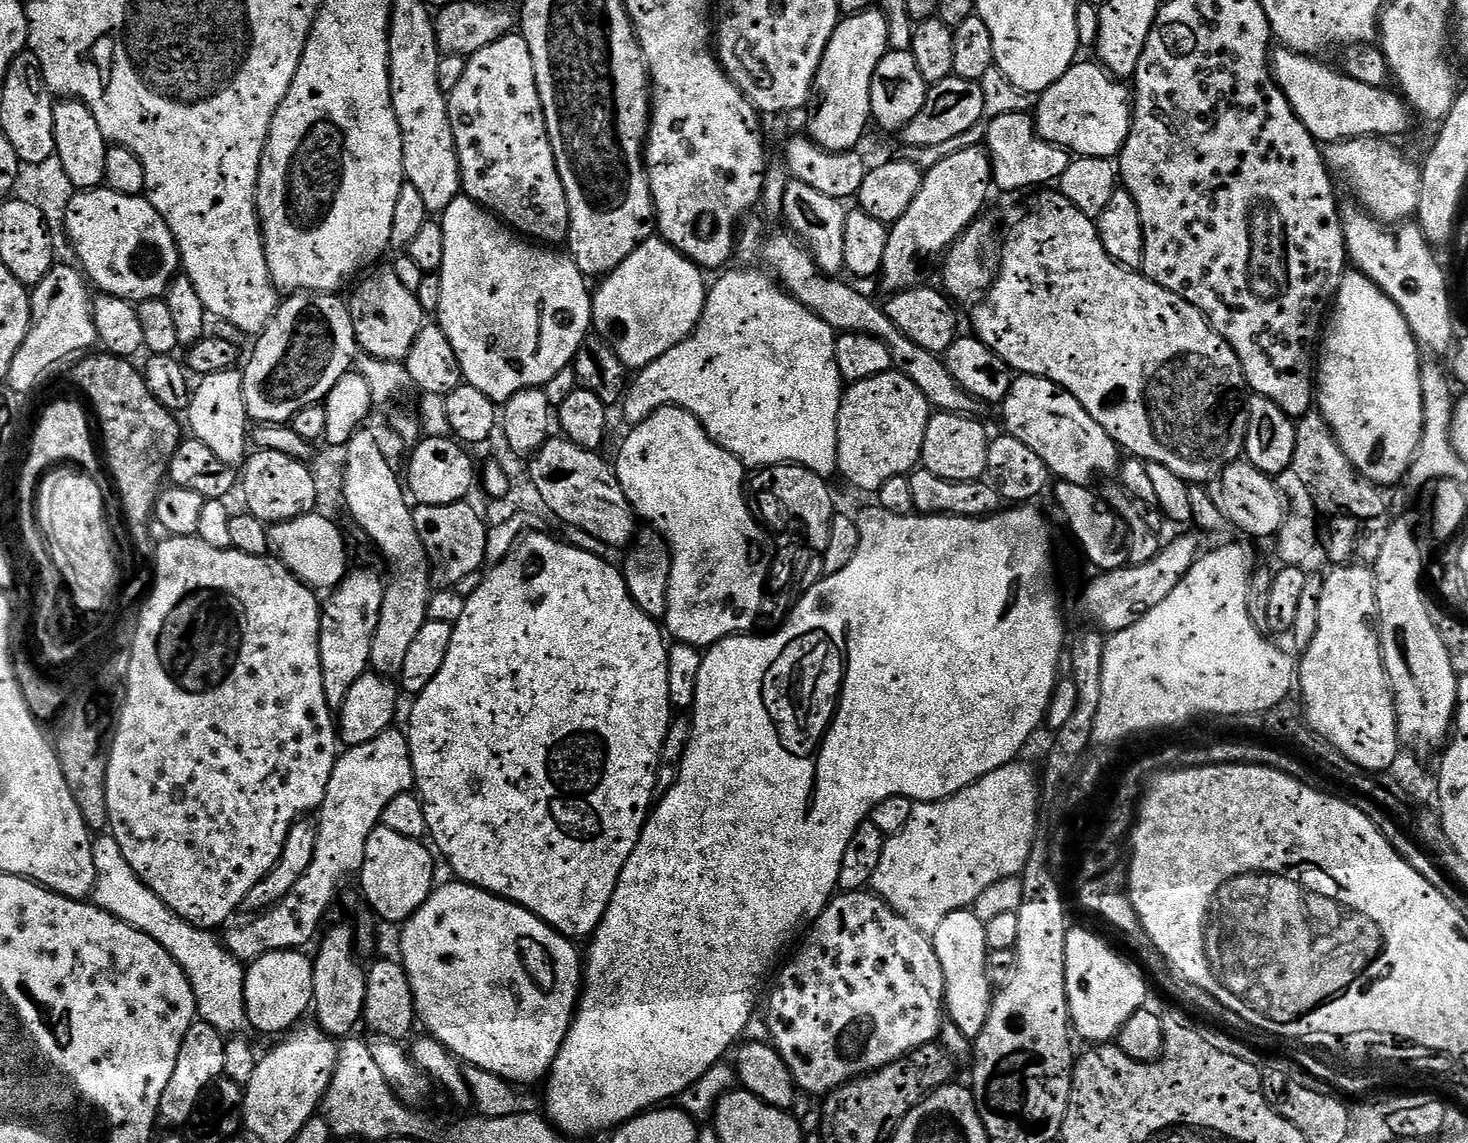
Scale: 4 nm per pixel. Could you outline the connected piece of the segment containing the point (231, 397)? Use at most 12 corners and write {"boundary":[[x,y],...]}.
{"boundary":[[203,377],[186,409],[191,435],[233,466],[250,452],[244,377]]}

